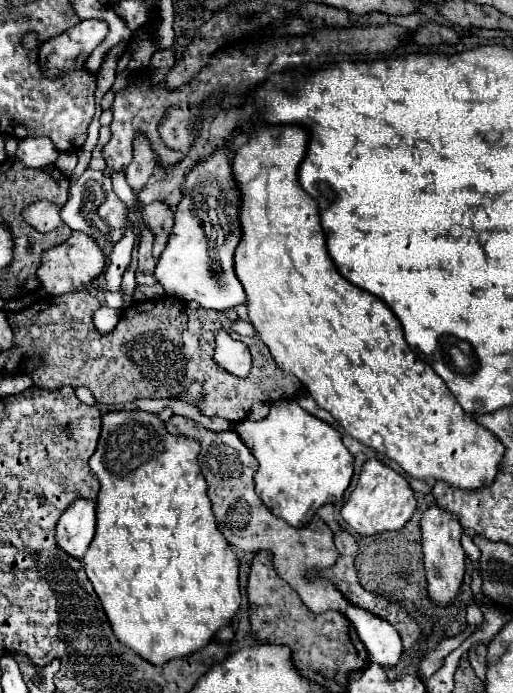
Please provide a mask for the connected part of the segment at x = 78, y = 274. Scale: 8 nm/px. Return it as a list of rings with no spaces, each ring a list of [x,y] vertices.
[[[72,231],[68,241],[54,245],[42,253],[42,261],[40,261],[40,267],[36,271],[36,277],[40,279],[42,287],[50,295],[60,295],[60,293],[68,293],[72,289],[82,289],[82,287],[90,285],[94,281],[94,277],[98,277],[100,273],[102,273],[102,251],[100,251],[100,247],[86,233]]]

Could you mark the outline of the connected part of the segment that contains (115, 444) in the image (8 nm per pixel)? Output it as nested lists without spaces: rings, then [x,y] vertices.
[[[118,411],[118,413],[108,413],[102,417],[102,435],[100,435],[96,453],[90,457],[90,467],[100,479],[100,493],[98,493],[98,501],[96,501],[96,517],[98,517],[96,535],[94,535],[86,555],[82,557],[84,571],[90,579],[90,583],[94,585],[94,591],[104,607],[104,613],[108,615],[108,621],[110,621],[110,627],[112,627],[116,639],[152,665],[164,665],[170,659],[186,657],[186,655],[198,651],[202,645],[206,645],[214,637],[216,631],[230,625],[232,617],[240,609],[240,599],[242,599],[240,597],[240,583],[238,583],[240,563],[238,563],[236,553],[224,541],[222,533],[216,529],[216,521],[214,521],[214,515],[210,509],[210,499],[206,495],[206,479],[204,479],[198,459],[196,459],[198,453],[200,453],[200,445],[194,443],[194,439],[164,433],[164,423],[160,419],[156,419],[156,415],[144,413],[144,411]]]

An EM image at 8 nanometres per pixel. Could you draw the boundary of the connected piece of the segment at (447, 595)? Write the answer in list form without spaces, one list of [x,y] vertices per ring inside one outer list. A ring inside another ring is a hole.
[[[436,505],[430,507],[422,517],[422,551],[424,551],[424,569],[426,569],[426,581],[428,581],[428,599],[438,607],[448,607],[456,601],[456,595],[464,579],[466,557],[460,545],[460,533],[462,533],[462,527],[458,519],[438,509]]]

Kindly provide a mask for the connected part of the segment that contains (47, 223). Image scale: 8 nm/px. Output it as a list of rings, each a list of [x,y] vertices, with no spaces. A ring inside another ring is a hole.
[[[36,201],[36,203],[30,203],[28,207],[24,207],[22,217],[32,229],[36,229],[40,233],[48,233],[50,229],[55,229],[58,224],[62,223],[58,213],[60,213],[58,205],[48,203],[48,201]]]

